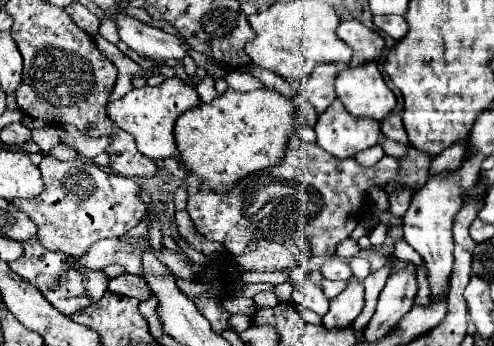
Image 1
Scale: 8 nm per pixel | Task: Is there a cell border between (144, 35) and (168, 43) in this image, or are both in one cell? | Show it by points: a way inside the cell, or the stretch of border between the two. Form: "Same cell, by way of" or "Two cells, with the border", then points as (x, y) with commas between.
Same cell, by way of (156, 45)

